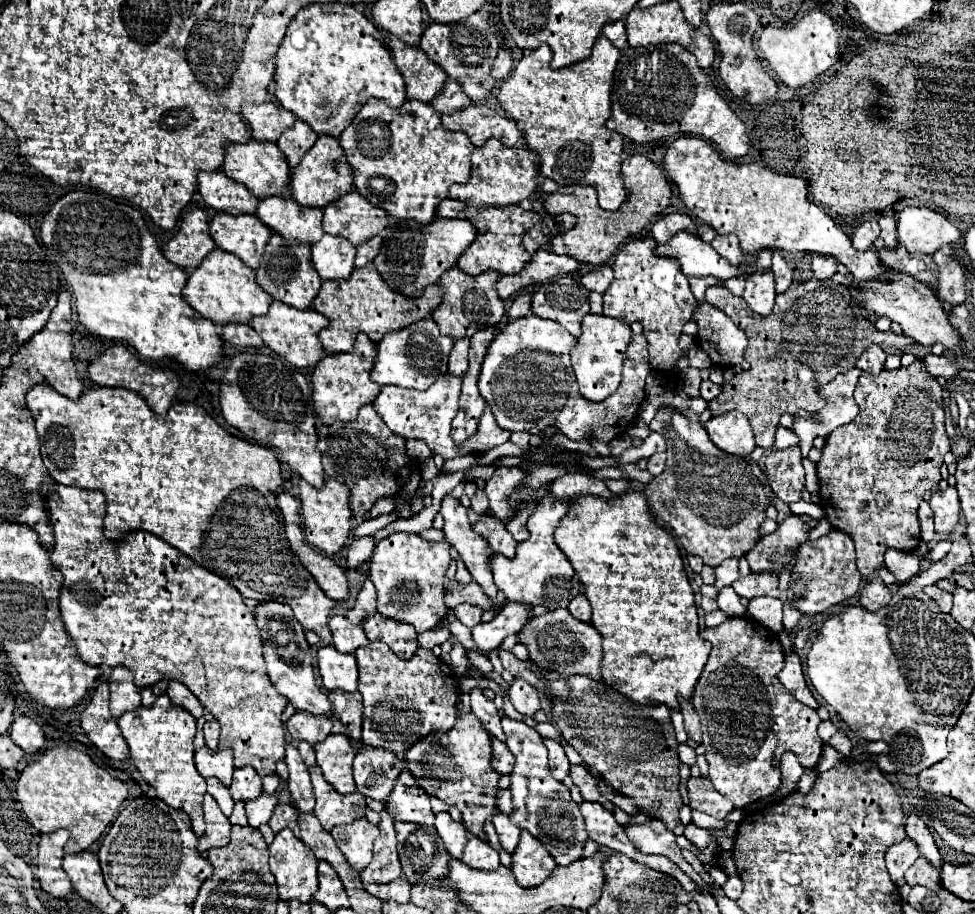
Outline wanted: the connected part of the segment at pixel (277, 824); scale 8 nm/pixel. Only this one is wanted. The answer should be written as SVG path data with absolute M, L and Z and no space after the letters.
M279 803L275 807L275 813L269 821L269 827L273 829L273 833L279 833L281 829L289 827L297 837L299 837L299 823L297 823L299 815L297 815L297 809L291 805L291 803Z

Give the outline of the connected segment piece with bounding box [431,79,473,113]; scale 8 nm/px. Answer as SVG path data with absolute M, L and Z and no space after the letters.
M447 81L443 93L439 93L439 97L435 97L435 101L431 101L431 105L439 111L439 113L457 113L465 107L469 107L473 101L465 95L465 91L461 89L461 85L457 85L455 81Z

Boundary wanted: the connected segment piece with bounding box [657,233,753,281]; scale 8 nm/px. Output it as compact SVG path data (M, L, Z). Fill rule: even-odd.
M677 233L667 245L659 245L657 251L661 255L675 257L687 277L715 277L719 281L727 281L731 277L745 277L753 273L747 261L741 265L731 265L717 255L709 243L703 243L691 233Z

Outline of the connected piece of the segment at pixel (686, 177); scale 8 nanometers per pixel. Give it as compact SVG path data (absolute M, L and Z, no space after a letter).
M679 137L671 143L665 155L665 171L679 187L679 195L689 209L689 213L699 221L713 227L717 233L735 233L739 237L739 245L745 253L755 253L759 249L781 249L781 251L805 251L835 257L839 263L847 265L849 273L857 281L867 281L867 277L875 279L877 273L887 273L883 265L879 265L879 257L873 251L857 251L851 245L851 237L845 235L839 227L835 227L835 215L827 213L823 207L817 207L807 199L807 183L795 175L779 175L767 167L757 163L739 165L719 155L719 151L701 137Z

